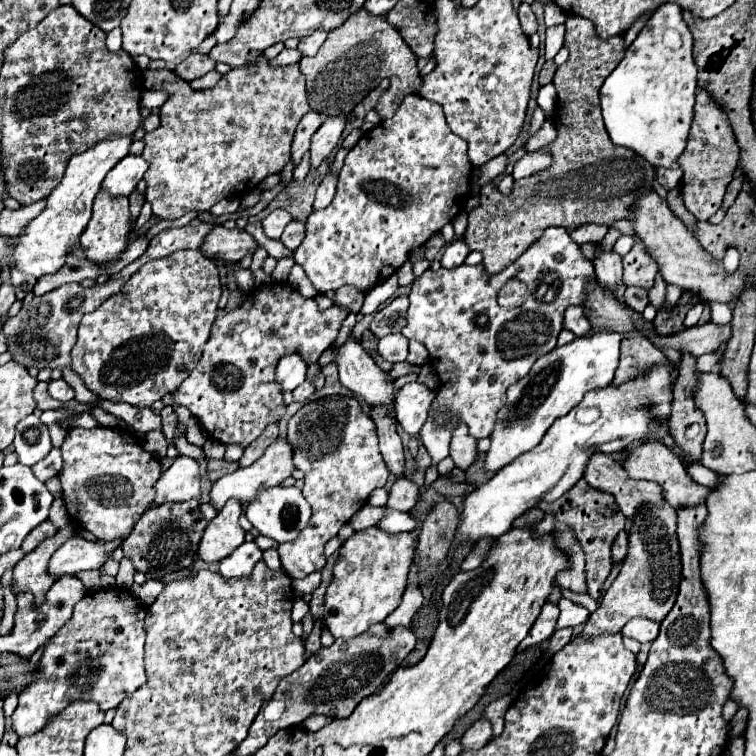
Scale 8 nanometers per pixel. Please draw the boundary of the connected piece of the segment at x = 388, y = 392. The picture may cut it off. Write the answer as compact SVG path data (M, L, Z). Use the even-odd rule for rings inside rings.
M353 334L347 336L347 340L337 346L337 348L327 348L325 354L319 358L319 364L321 366L327 366L329 362L335 362L337 368L339 368L339 378L341 378L341 384L349 390L353 390L355 394L363 396L367 400L369 406L387 406L391 410L391 416L395 414L395 394L397 394L397 388L393 384L393 380L387 376L387 372L383 372L375 362L373 358L363 350L363 346L353 338Z

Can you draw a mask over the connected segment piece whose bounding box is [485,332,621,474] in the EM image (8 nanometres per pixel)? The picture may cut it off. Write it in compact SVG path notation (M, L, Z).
M599 332L591 338L575 338L565 346L557 346L549 354L541 356L533 370L519 382L507 388L505 404L497 412L497 422L491 432L491 446L485 456L485 472L499 472L519 454L535 448L551 424L569 414L585 392L609 386L619 366L619 334Z

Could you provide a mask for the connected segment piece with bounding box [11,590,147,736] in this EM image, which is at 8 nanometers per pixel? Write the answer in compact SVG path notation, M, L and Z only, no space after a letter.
M99 590L87 592L81 602L75 604L71 620L45 644L43 656L33 672L31 684L19 694L19 706L13 712L13 730L19 736L29 736L41 730L47 720L59 714L69 702L75 700L93 700L101 710L117 708L127 694L133 694L139 686L145 684L143 668L143 646L145 646L145 608L131 598L125 590Z

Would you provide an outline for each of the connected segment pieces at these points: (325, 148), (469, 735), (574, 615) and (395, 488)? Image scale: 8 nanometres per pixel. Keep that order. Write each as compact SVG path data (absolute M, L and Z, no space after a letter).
M347 114L329 116L311 138L311 168L317 168L337 146L347 124Z
M481 718L477 720L461 738L461 744L465 750L479 750L483 748L493 736L493 726L487 718Z
M561 598L557 606L561 610L561 614L557 618L557 626L555 626L557 630L567 628L567 626L575 628L575 626L587 622L587 618L589 618L589 610L585 610L583 606L579 606L579 604L575 604L575 602L567 600L567 598Z
M397 478L389 490L389 500L387 500L387 508L399 510L399 512L409 512L415 502L417 502L417 492L419 486L415 482L411 482L409 478Z

